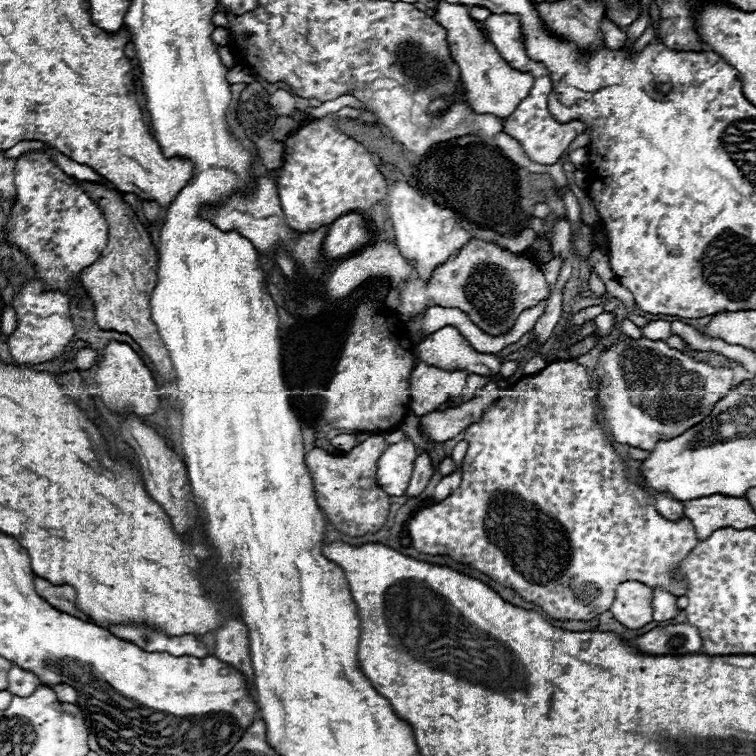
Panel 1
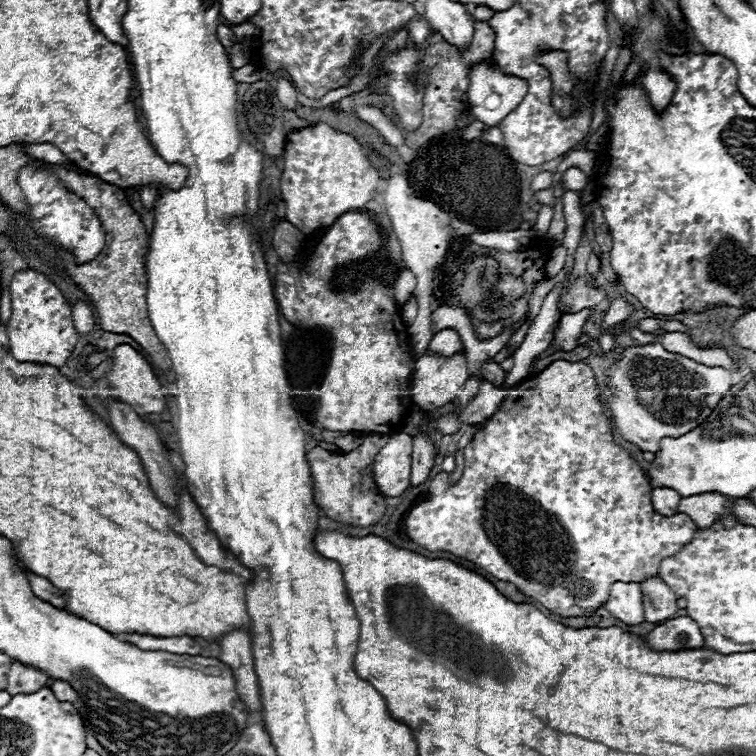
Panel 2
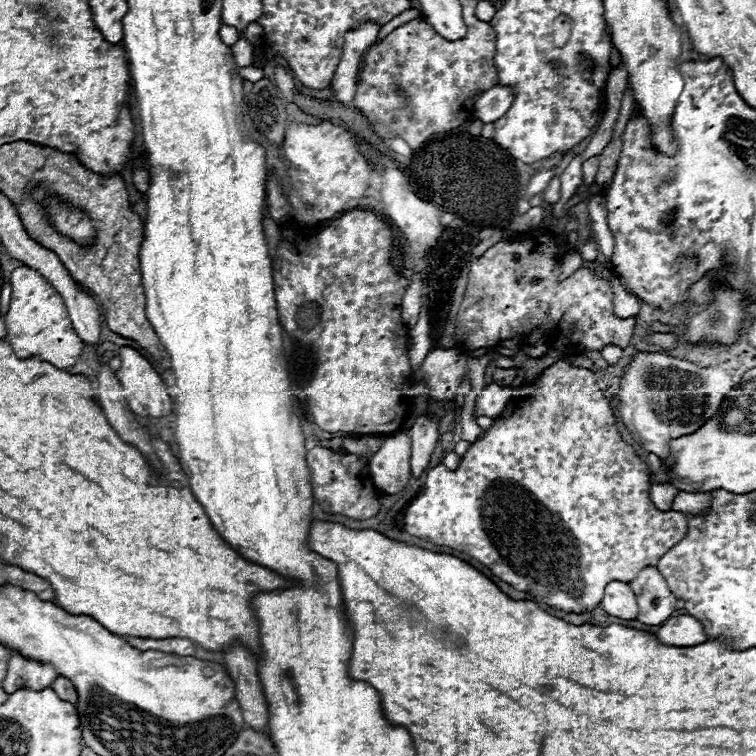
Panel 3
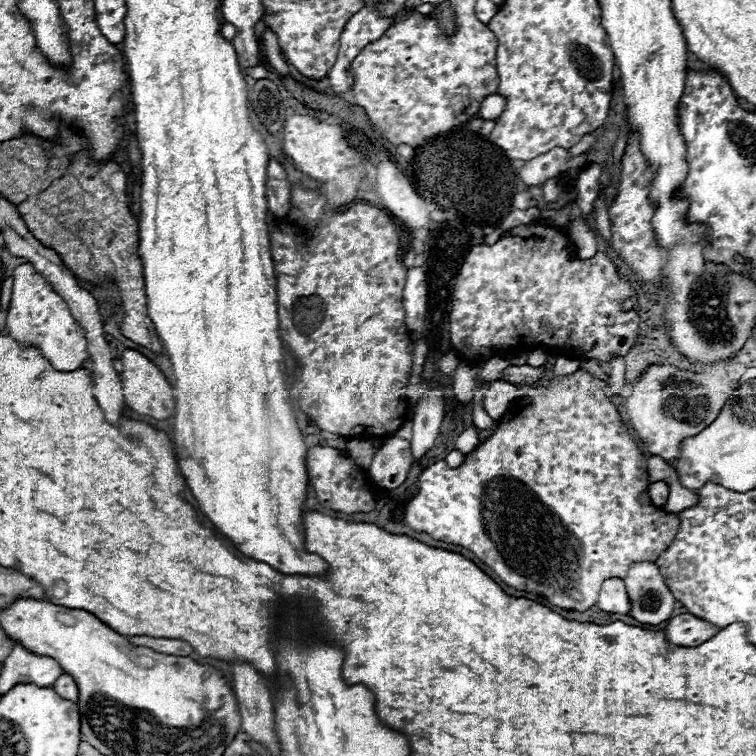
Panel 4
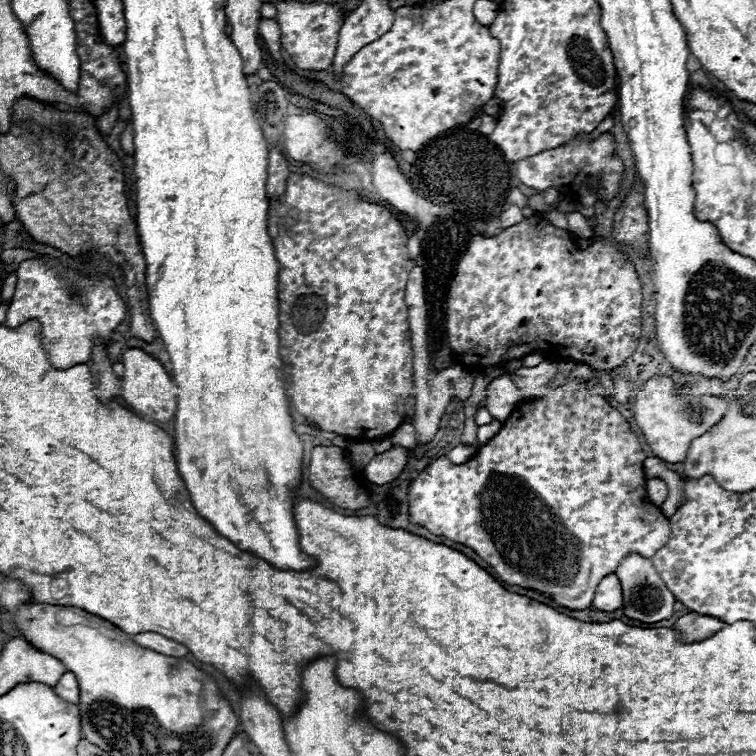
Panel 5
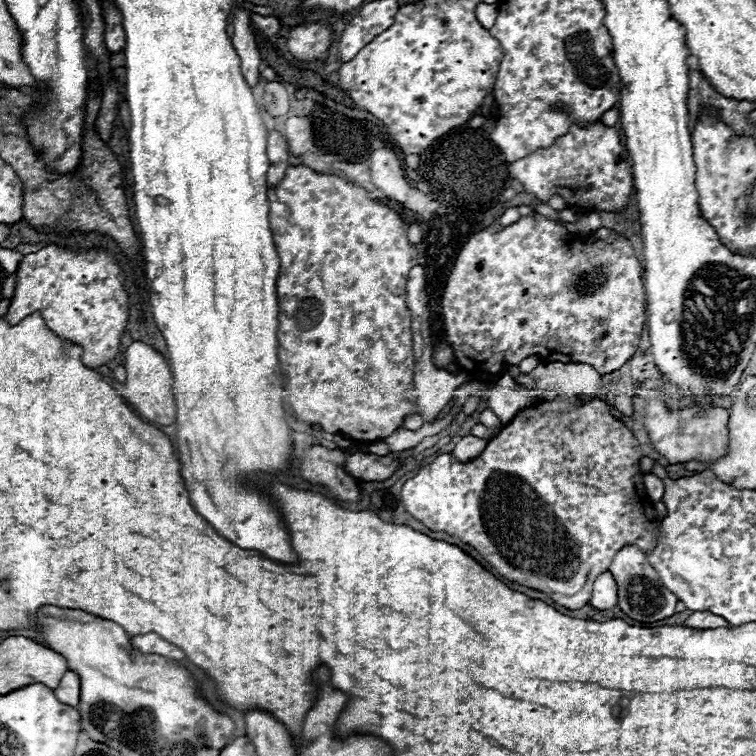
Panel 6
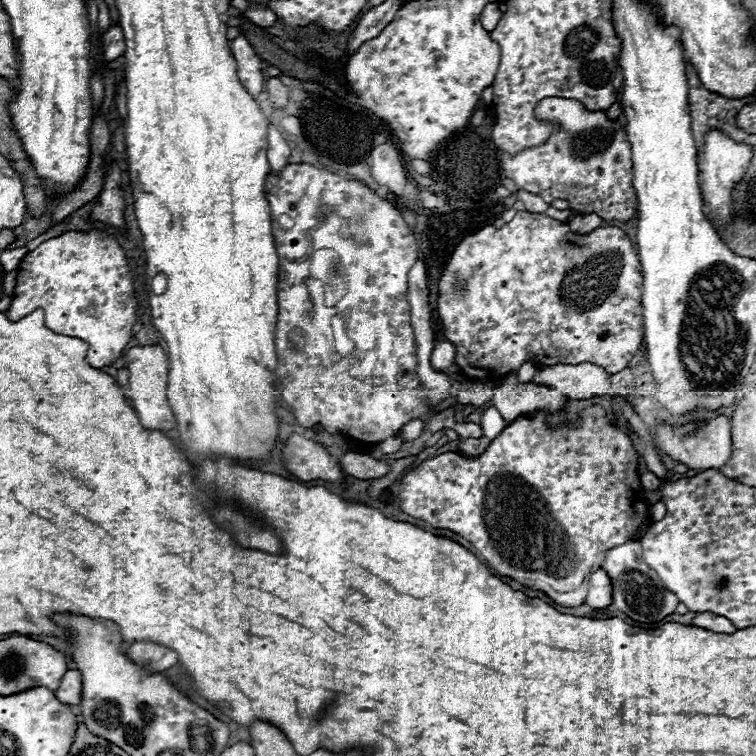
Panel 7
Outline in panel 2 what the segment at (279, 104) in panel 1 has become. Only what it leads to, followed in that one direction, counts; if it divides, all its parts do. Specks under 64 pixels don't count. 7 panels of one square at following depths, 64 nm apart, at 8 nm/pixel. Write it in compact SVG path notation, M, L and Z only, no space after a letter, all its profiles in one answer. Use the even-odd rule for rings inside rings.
M278 76L278 88L276 88L276 94L278 94L278 100L282 102L284 108L294 108L296 106L296 88L294 84L284 78L284 76Z

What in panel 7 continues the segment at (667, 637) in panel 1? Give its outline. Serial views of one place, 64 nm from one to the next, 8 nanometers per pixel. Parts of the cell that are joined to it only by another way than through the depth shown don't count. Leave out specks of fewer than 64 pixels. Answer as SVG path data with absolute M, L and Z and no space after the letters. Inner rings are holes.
M710 612L698 614L698 616L692 620L692 624L698 626L698 628L704 628L704 630L718 632L718 634L734 634L734 632L736 632L736 626L734 626L730 620L726 620L724 616L710 614Z

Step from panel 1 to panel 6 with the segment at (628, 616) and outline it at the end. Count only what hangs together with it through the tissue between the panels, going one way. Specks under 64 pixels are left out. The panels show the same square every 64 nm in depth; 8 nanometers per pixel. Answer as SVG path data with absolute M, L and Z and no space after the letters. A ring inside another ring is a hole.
M602 572L594 580L592 598L588 604L594 606L596 610L608 610L608 608L616 606L616 602L618 602L618 586L610 572Z

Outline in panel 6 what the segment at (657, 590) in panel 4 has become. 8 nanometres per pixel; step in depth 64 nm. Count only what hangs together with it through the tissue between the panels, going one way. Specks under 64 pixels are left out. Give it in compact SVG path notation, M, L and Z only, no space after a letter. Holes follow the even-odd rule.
M624 546L616 552L608 572L618 584L618 608L638 622L656 622L674 614L678 598L660 582L658 572L648 564L646 554L638 546Z

